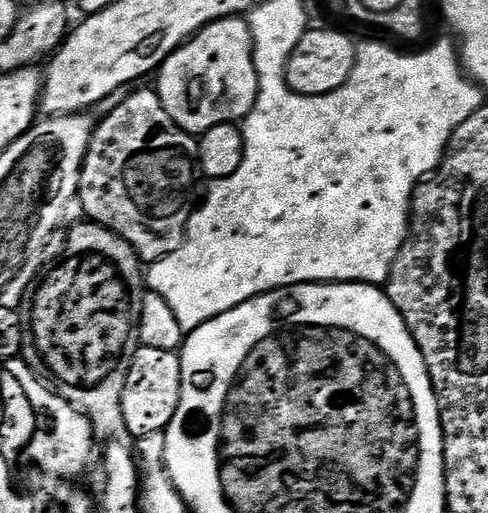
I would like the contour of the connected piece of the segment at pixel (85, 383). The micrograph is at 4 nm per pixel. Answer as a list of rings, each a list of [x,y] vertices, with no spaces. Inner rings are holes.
[[[83,221],[73,224],[69,230],[60,258],[50,267],[48,275],[43,274],[37,280],[29,296],[28,335],[32,347],[34,343],[35,357],[58,382],[58,394],[90,420],[95,436],[118,437],[124,431],[124,381],[128,381],[128,369],[140,346],[138,326],[144,294],[144,264],[128,241],[107,227]]]

